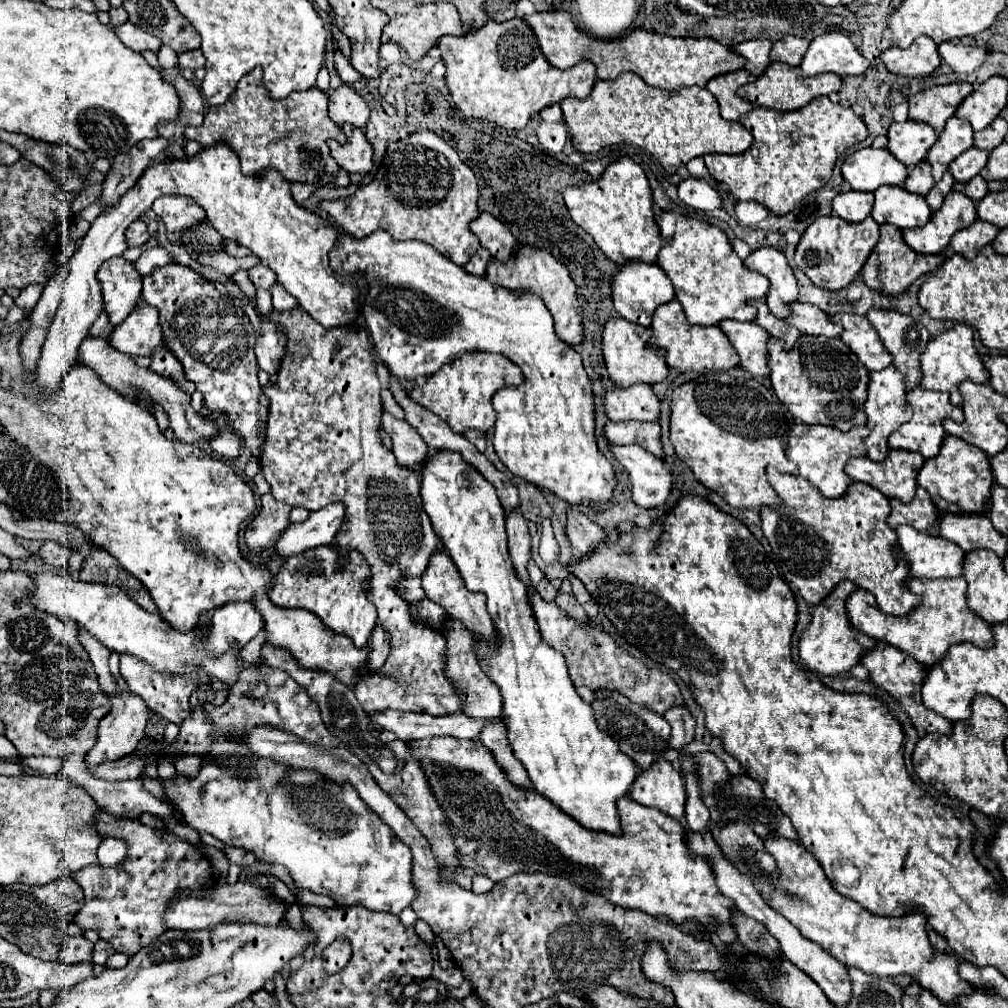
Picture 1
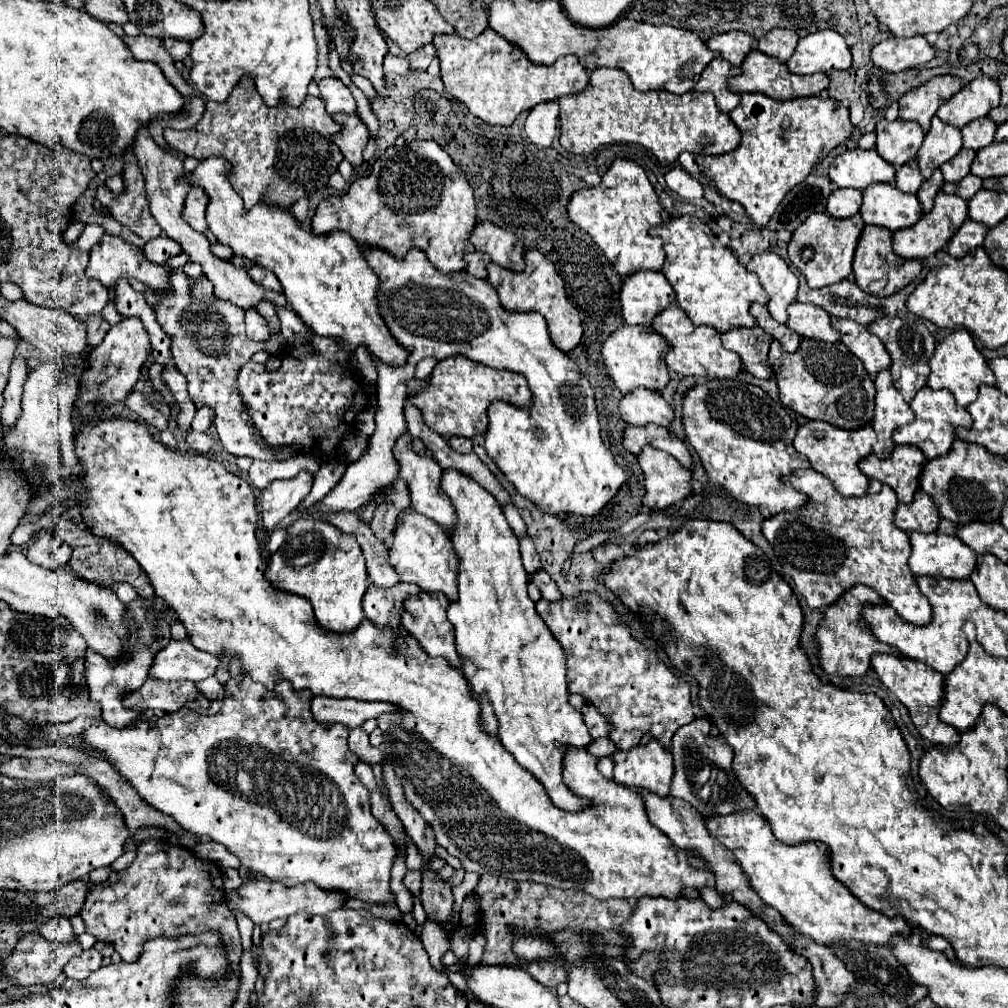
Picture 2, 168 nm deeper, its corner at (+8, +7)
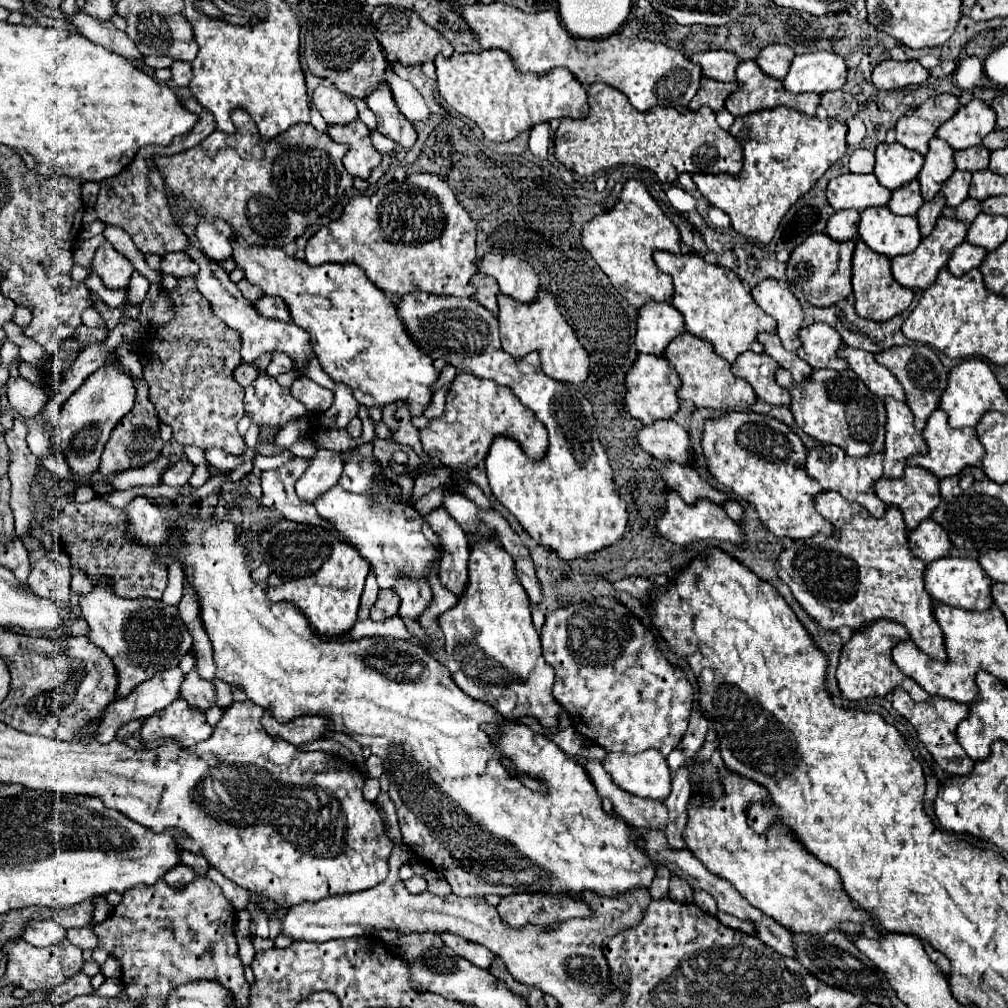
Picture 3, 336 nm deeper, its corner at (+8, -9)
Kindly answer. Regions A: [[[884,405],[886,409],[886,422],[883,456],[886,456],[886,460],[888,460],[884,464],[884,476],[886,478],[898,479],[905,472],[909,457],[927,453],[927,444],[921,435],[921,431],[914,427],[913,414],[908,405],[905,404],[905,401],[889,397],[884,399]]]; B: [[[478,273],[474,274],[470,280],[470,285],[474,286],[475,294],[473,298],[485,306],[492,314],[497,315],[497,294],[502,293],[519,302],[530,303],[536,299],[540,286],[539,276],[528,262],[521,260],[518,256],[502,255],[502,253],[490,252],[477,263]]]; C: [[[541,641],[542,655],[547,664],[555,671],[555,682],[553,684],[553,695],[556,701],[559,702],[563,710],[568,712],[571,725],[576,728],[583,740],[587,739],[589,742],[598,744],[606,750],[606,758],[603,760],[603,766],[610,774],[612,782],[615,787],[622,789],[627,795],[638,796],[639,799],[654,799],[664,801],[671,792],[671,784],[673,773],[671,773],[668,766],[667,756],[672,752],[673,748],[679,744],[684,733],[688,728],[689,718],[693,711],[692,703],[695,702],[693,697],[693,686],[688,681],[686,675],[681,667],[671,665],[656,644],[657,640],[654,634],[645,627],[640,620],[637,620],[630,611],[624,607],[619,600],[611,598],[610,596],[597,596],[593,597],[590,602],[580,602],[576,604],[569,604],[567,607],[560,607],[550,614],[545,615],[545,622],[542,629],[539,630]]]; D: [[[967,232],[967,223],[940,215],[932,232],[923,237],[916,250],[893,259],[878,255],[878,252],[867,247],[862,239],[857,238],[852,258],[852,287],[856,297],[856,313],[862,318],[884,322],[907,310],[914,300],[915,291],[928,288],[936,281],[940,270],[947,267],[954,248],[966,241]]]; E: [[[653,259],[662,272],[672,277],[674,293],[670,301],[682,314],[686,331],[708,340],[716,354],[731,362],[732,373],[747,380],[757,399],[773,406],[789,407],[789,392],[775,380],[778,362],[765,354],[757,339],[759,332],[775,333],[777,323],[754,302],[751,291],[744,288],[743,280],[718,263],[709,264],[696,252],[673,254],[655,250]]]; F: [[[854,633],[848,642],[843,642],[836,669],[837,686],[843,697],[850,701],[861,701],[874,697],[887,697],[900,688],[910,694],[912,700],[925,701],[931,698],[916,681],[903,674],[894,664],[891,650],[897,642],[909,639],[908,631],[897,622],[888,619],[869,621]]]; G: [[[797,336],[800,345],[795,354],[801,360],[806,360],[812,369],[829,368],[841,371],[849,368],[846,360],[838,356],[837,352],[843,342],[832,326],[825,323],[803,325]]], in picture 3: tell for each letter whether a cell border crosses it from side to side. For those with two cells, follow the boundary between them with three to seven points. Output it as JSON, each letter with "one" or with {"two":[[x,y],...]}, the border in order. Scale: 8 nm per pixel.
{"A":"one","B":{"two":[[478,271],[492,276],[495,279],[499,292]]},"C":{"two":[[607,753],[623,752],[633,754],[652,748],[658,750],[666,757]]},"D":{"two":[[891,259],[890,269],[893,277],[899,283],[910,287],[914,291]]},"E":{"two":[[764,353],[746,350],[740,353],[731,363]]},"F":"one","G":"one"}

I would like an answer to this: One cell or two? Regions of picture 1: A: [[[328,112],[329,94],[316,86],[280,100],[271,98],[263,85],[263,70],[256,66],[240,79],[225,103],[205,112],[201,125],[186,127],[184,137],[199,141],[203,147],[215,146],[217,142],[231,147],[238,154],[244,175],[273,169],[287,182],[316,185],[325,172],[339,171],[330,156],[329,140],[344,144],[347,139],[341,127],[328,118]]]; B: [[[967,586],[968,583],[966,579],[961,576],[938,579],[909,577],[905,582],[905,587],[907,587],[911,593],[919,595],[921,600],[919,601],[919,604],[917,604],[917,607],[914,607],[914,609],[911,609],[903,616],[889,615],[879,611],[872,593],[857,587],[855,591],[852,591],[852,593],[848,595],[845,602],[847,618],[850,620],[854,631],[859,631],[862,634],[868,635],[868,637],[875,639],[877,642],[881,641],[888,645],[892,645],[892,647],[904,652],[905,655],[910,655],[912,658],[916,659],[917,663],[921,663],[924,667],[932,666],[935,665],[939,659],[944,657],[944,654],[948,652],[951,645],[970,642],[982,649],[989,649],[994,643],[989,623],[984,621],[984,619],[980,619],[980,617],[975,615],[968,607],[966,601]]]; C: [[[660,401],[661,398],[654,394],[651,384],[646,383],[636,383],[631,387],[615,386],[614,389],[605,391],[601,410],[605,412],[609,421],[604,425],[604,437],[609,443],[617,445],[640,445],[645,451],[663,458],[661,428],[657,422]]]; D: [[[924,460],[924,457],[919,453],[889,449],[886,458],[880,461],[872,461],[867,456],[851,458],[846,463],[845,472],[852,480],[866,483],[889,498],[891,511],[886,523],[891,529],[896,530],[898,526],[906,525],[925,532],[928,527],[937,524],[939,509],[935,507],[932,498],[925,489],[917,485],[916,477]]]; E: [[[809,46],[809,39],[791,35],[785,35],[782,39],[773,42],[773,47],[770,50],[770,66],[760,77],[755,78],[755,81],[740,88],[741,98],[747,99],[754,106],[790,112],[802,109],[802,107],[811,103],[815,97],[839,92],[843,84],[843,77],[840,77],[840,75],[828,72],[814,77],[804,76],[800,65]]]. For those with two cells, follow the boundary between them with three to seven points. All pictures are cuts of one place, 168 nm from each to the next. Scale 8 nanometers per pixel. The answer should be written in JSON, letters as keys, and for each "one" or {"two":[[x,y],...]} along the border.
{"A":"one","B":"one","C":{"two":[[609,420],[624,421],[635,419],[656,422]]},"D":{"two":[[919,486],[908,501],[904,502],[896,497],[889,498]]},"E":{"two":[[771,62],[781,61],[791,66],[799,66]]}}

